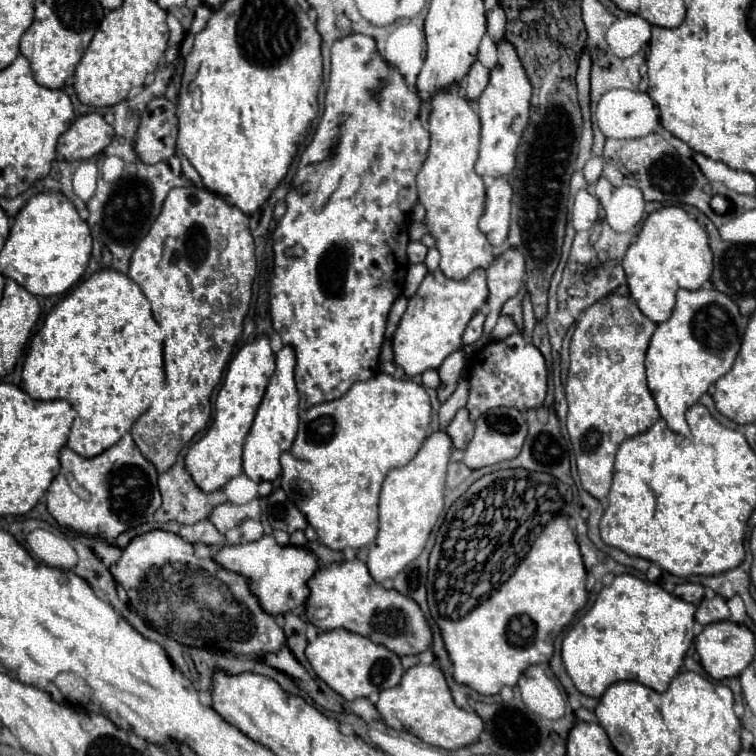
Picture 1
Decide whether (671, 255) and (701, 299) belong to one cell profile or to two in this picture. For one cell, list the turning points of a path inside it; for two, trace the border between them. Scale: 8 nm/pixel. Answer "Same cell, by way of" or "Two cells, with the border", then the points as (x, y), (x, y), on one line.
Two cells, with the border (657, 324), (664, 323), (672, 315), (676, 303), (676, 294), (679, 289), (696, 291), (707, 286)

